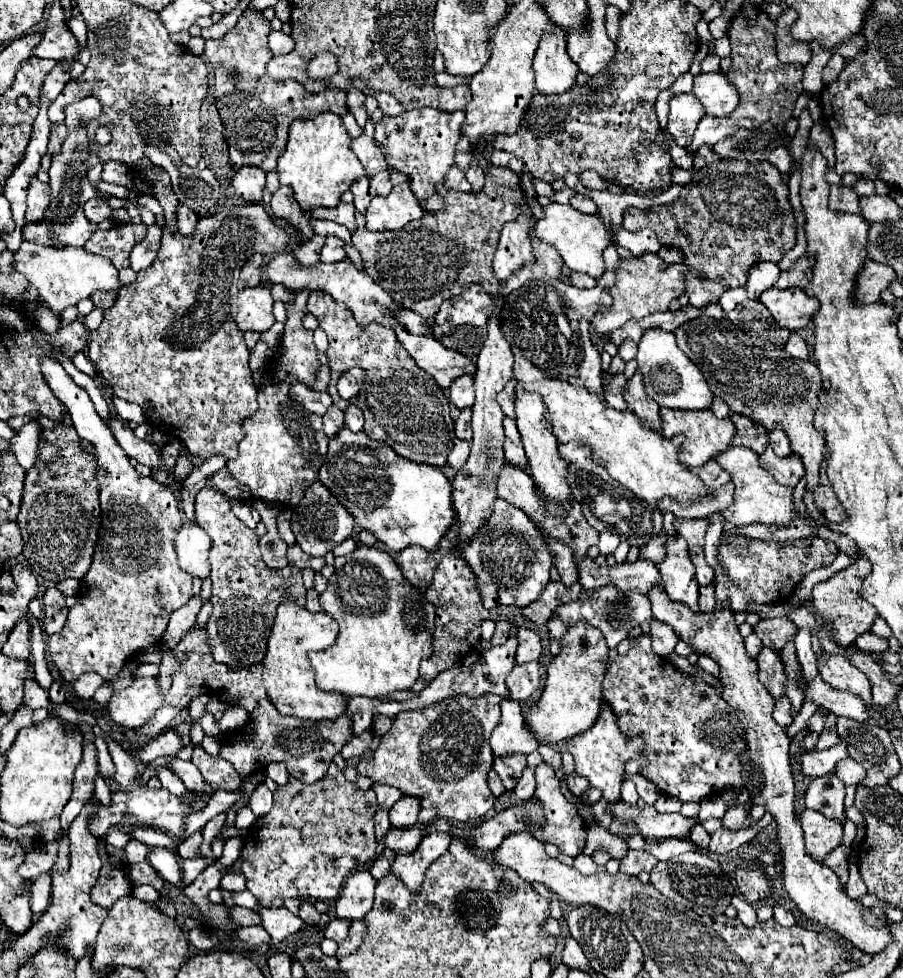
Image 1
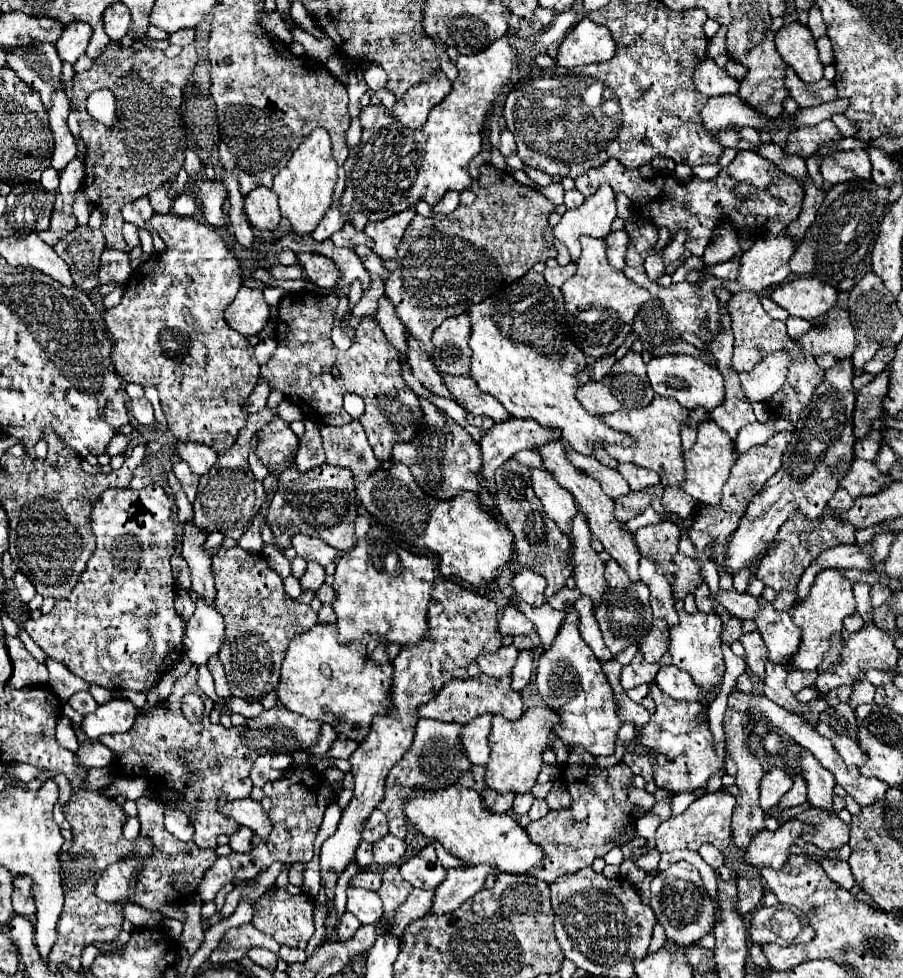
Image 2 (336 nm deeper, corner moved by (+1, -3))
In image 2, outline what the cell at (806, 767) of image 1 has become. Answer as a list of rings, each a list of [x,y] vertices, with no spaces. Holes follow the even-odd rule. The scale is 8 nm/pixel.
[[[773,765],[759,783],[759,803],[763,811],[769,811],[789,789],[791,789],[791,775],[779,765]]]

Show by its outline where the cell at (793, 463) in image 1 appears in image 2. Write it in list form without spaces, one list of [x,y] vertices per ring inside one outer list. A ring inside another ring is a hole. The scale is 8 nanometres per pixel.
[[[853,459],[843,478],[839,481],[839,488],[845,489],[857,499],[861,495],[875,495],[885,487],[885,481],[881,481],[881,473],[877,467],[873,467],[871,461],[865,459]]]

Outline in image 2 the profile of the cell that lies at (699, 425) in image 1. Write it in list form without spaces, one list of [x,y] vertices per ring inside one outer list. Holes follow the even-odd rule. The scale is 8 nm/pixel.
[[[655,395],[653,401],[637,411],[615,411],[609,415],[603,415],[605,423],[609,423],[609,427],[631,435],[633,439],[637,439],[635,447],[621,447],[621,445],[609,445],[605,451],[617,459],[619,463],[633,463],[645,469],[651,469],[655,473],[659,473],[661,483],[665,483],[665,499],[661,499],[665,511],[671,511],[675,515],[679,515],[681,519],[687,519],[693,515],[693,509],[697,505],[697,501],[691,495],[685,495],[679,489],[679,483],[683,483],[683,457],[681,457],[681,435],[679,435],[679,427],[685,423],[687,425],[687,415],[689,411],[685,407],[681,407],[675,399],[671,397],[659,397]]]

